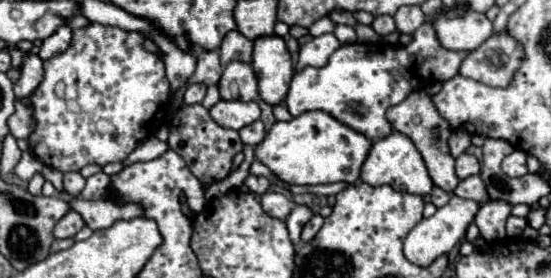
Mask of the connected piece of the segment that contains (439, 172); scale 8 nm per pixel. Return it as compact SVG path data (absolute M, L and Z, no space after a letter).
M425 91L411 93L405 101L401 101L399 105L393 105L393 107L387 109L387 119L395 127L395 131L405 133L417 145L417 149L419 149L419 153L421 153L421 157L423 157L423 161L429 169L429 175L431 175L433 183L439 185L441 189L445 189L447 193L453 193L453 189L457 187L457 181L459 181L459 177L455 175L455 169L453 169L455 159L451 157L449 145L447 145L453 129L451 129L449 121L445 121L439 115L439 111L433 105L431 97Z

